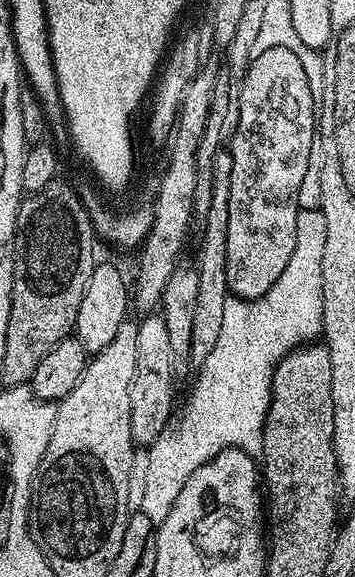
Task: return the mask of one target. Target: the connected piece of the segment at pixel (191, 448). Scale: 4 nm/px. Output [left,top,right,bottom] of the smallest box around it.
[141,207,329,525]

